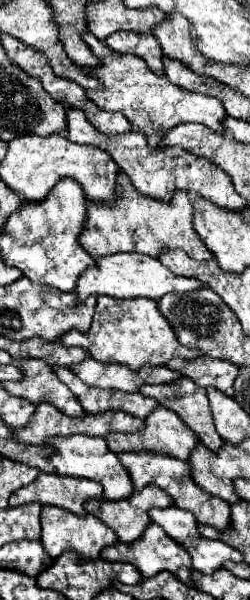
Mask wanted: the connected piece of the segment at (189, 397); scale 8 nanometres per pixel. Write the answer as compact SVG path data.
M183 376L161 386L141 386L139 392L157 400L161 406L173 410L187 426L191 426L195 436L209 450L219 450L223 440L215 430L205 388L195 386L191 378Z

